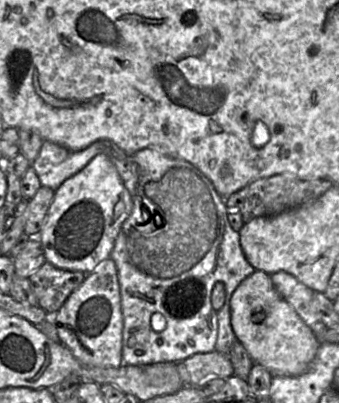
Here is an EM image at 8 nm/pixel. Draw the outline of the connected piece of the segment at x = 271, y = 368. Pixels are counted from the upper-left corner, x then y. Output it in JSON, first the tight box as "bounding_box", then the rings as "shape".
{"bounding_box":[230,270,321,376],"shape":[[[255,270],[236,288],[230,299],[231,326],[237,340],[245,347],[254,363],[266,368],[272,375],[299,376],[307,371],[321,343],[293,307],[275,289],[270,275]]]}

